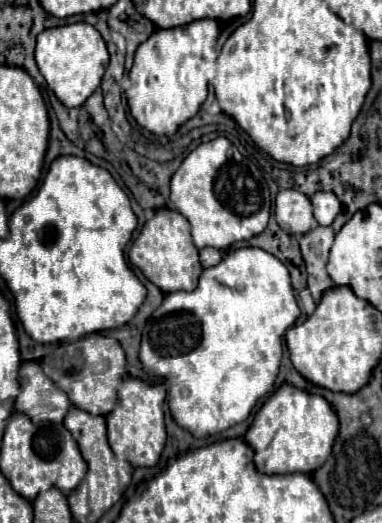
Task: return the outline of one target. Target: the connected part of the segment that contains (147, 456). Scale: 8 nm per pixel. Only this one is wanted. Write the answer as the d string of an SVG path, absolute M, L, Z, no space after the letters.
M125 376L119 388L119 398L113 412L107 414L107 434L113 452L131 466L155 466L165 446L165 422L163 422L165 384L147 384L141 378Z

